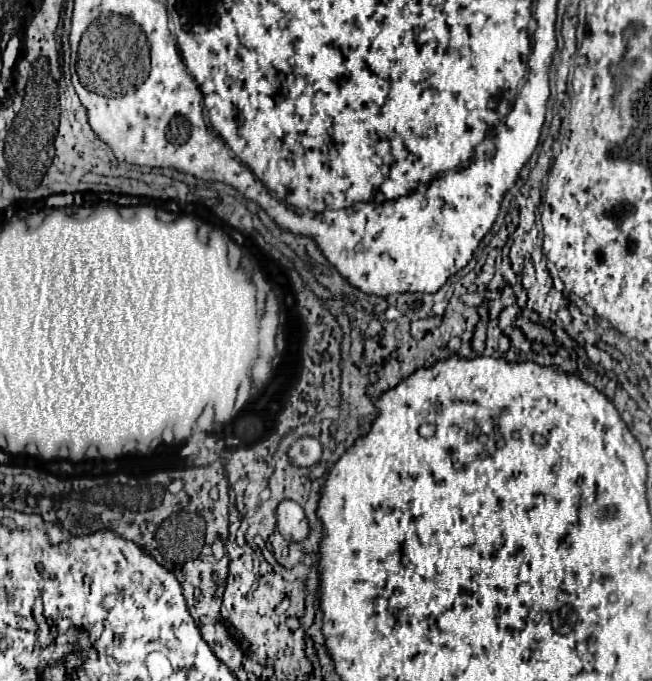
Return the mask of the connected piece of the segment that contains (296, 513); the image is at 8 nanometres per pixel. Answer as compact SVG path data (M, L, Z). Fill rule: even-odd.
M283 501L277 507L277 529L287 541L301 543L309 535L309 521L295 501Z

